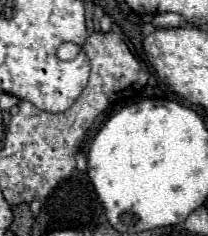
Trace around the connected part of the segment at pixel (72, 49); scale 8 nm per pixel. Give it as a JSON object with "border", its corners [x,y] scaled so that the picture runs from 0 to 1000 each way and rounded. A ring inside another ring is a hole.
{"border":[[[308,182],[274,208],[274,242],[288,254],[346,254],[389,216],[389,195],[356,182]]]}

